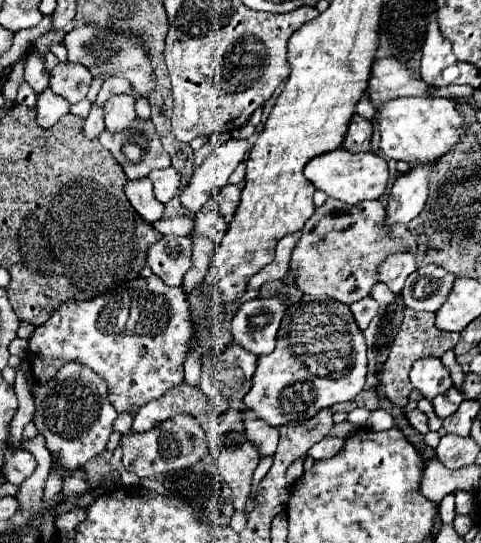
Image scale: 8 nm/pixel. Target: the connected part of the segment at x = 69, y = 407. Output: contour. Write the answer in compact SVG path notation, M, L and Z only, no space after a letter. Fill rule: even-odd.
M65 362L49 382L33 382L31 394L35 400L33 422L39 434L45 438L51 456L59 462L59 468L49 472L45 484L45 498L49 500L49 506L45 508L47 512L55 506L51 498L63 488L63 478L105 450L117 410L109 402L107 382L79 362Z

